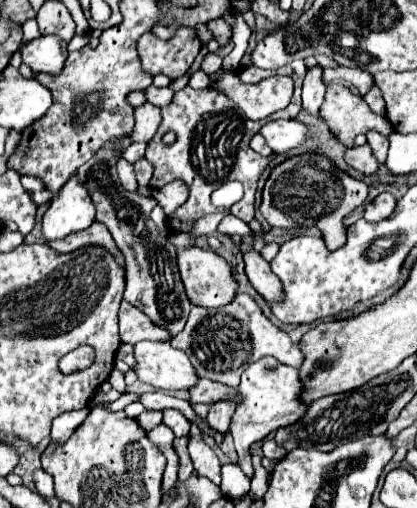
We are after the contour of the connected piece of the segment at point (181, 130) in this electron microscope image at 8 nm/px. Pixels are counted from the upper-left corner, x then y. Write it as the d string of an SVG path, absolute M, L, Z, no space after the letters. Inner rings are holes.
M187 86L175 92L171 104L161 108L163 122L157 134L147 144L145 158L153 164L153 178L149 186L161 188L175 178L183 178L191 190L189 200L183 206L179 206L171 216L167 216L167 222L173 232L189 232L199 218L215 214L217 210L221 212L221 208L215 208L211 204L211 192L219 188L219 184L229 180L239 180L245 186L245 198L237 202L237 212L231 214L235 214L243 222L249 222L255 214L257 182L265 172L265 168L269 166L271 158L263 158L257 152L253 152L249 148L249 140L261 130L265 122L263 120L253 122L243 118L233 102L217 96L219 92L213 88L193 90ZM169 130L173 130L177 138L171 146L165 146L161 138Z

